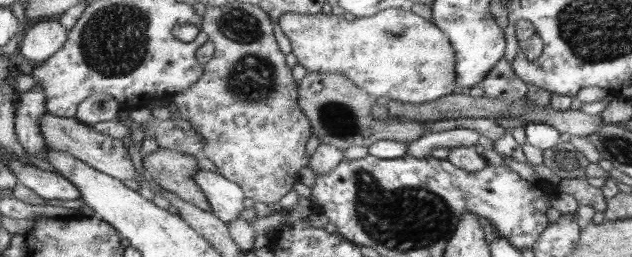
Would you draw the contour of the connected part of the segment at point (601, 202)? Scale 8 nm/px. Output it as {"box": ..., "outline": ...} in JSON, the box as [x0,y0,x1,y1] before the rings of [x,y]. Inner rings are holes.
{"box":[556,176,608,211],"outline":[[[587,176],[556,180],[556,187],[560,189],[560,192],[573,195],[581,205],[592,206],[595,211],[607,210],[608,198],[603,195],[601,187],[591,186],[587,182]]]}

